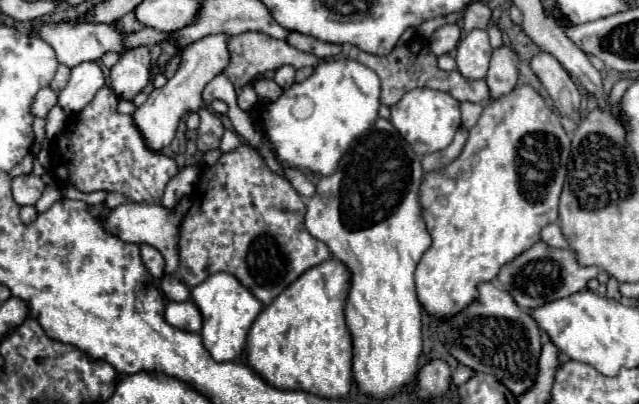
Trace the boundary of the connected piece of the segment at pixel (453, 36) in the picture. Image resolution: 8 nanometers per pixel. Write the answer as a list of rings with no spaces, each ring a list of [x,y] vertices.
[[[444,24],[430,36],[430,48],[436,56],[452,52],[460,42],[460,26],[458,24]]]

